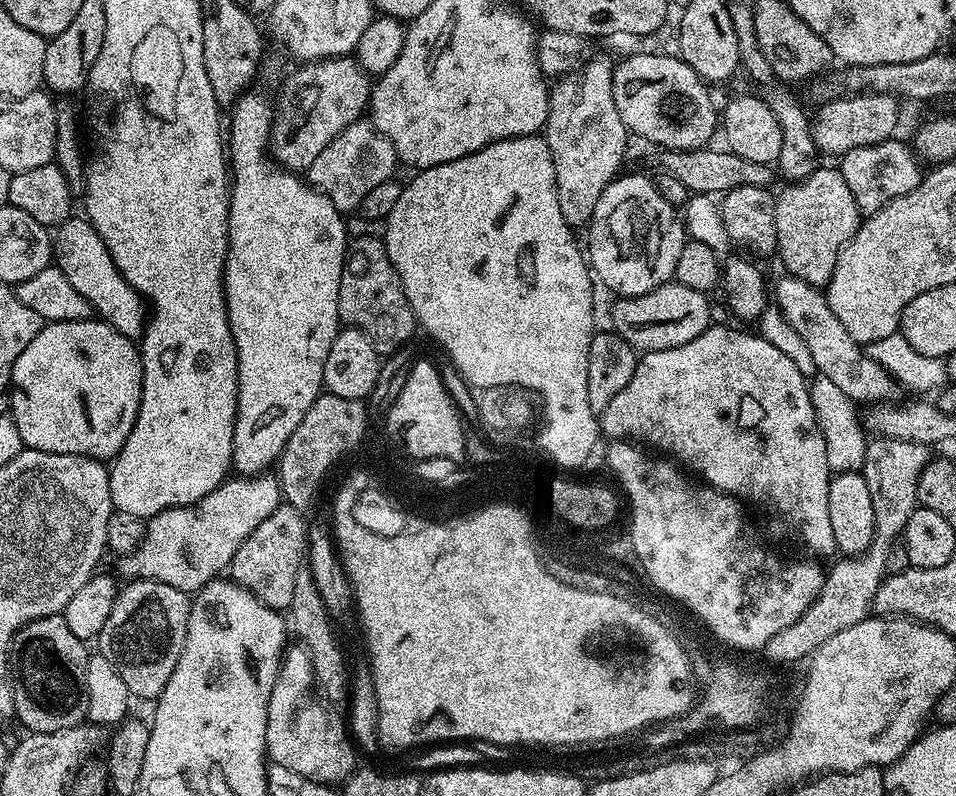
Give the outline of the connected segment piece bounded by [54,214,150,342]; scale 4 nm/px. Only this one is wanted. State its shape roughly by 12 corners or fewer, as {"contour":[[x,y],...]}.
{"contour":[[83,215],[54,232],[55,267],[118,334],[136,342],[146,301]]}

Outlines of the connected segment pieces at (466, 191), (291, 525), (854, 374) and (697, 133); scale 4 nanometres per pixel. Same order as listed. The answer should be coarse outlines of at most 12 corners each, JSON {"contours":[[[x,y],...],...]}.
{"contours":[[[543,135],[419,169],[383,221],[473,389],[573,468],[594,277]],[[282,502],[238,546],[231,579],[291,609],[309,525]],[[787,274],[775,307],[817,373],[857,405],[895,401],[898,381],[834,318],[817,285]],[[679,55],[613,67],[633,137],[679,152],[718,132],[709,85]]]}

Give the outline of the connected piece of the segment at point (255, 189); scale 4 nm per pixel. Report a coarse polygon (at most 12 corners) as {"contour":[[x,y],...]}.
{"contour":[[231,105],[232,468],[269,471],[322,395],[350,239]]}

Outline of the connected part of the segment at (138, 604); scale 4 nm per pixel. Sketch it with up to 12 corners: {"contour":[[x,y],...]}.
{"contour":[[128,580],[98,637],[137,701],[166,690],[190,596]]}

